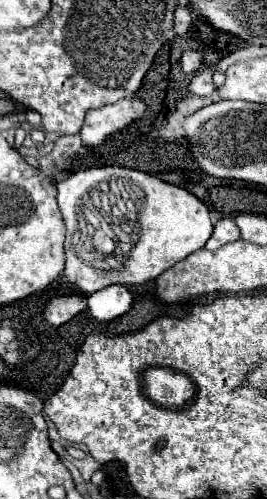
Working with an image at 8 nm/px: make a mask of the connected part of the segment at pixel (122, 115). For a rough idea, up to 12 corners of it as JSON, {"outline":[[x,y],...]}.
{"outline":[[139,98],[87,110],[79,132],[97,146],[139,120],[147,104]]}

